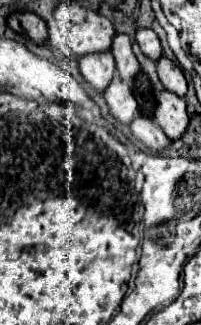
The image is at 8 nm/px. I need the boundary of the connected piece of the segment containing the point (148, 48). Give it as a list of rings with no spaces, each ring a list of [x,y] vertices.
[[[138,28],[136,30],[136,42],[142,48],[142,52],[146,56],[150,56],[152,60],[158,60],[162,56],[162,46],[160,46],[160,38],[154,30],[150,28]]]

